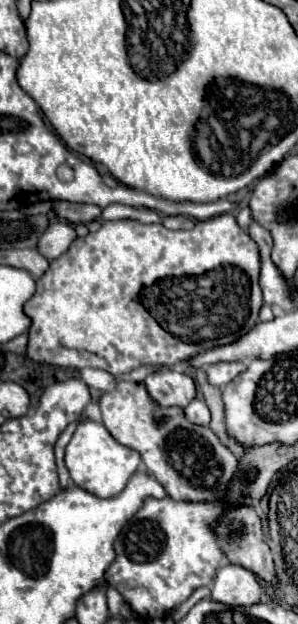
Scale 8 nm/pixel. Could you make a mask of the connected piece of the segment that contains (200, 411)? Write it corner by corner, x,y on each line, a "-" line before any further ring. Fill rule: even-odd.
193,399
185,407
185,417
187,417
187,421
193,421
195,425
205,425
205,427
209,427
209,421
211,421
211,413
209,413
205,401
201,401
201,399

